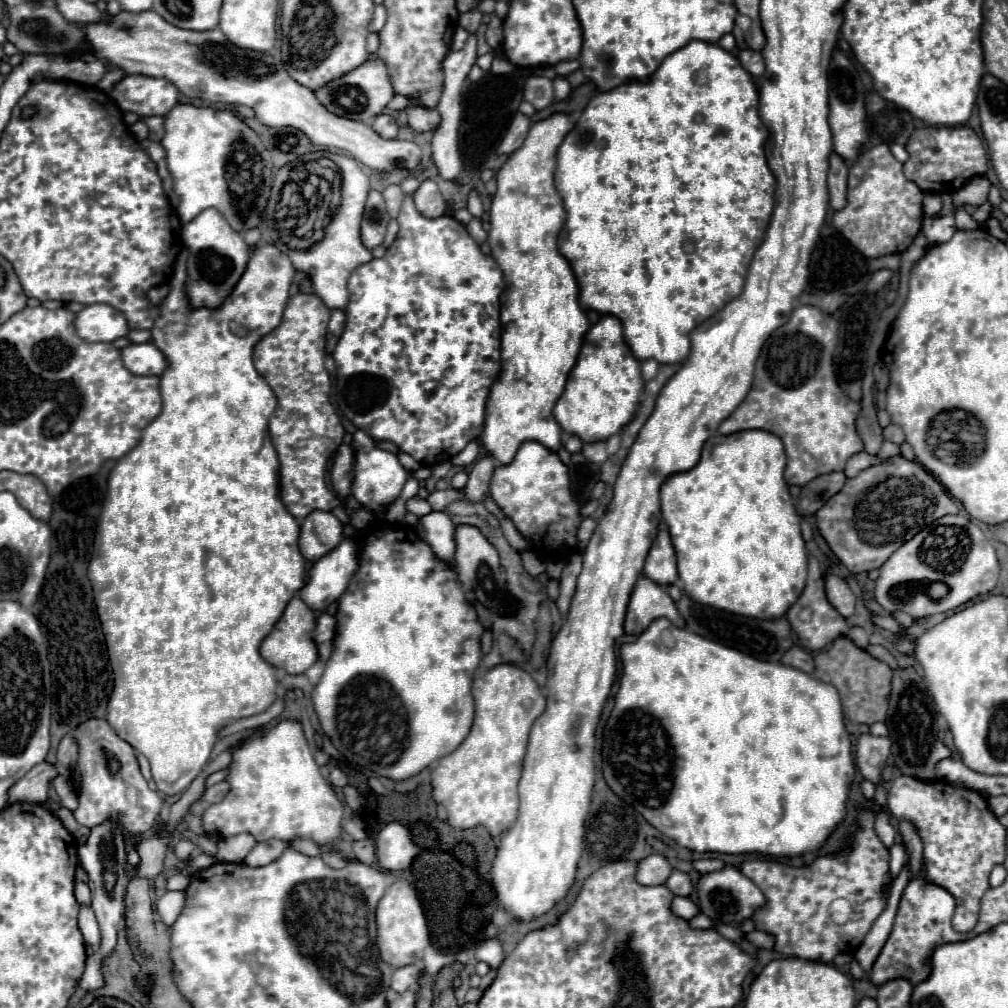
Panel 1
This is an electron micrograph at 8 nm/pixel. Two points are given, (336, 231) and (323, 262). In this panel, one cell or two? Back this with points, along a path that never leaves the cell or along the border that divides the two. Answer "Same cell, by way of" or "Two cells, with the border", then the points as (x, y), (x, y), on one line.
Same cell, by way of (333, 248)

